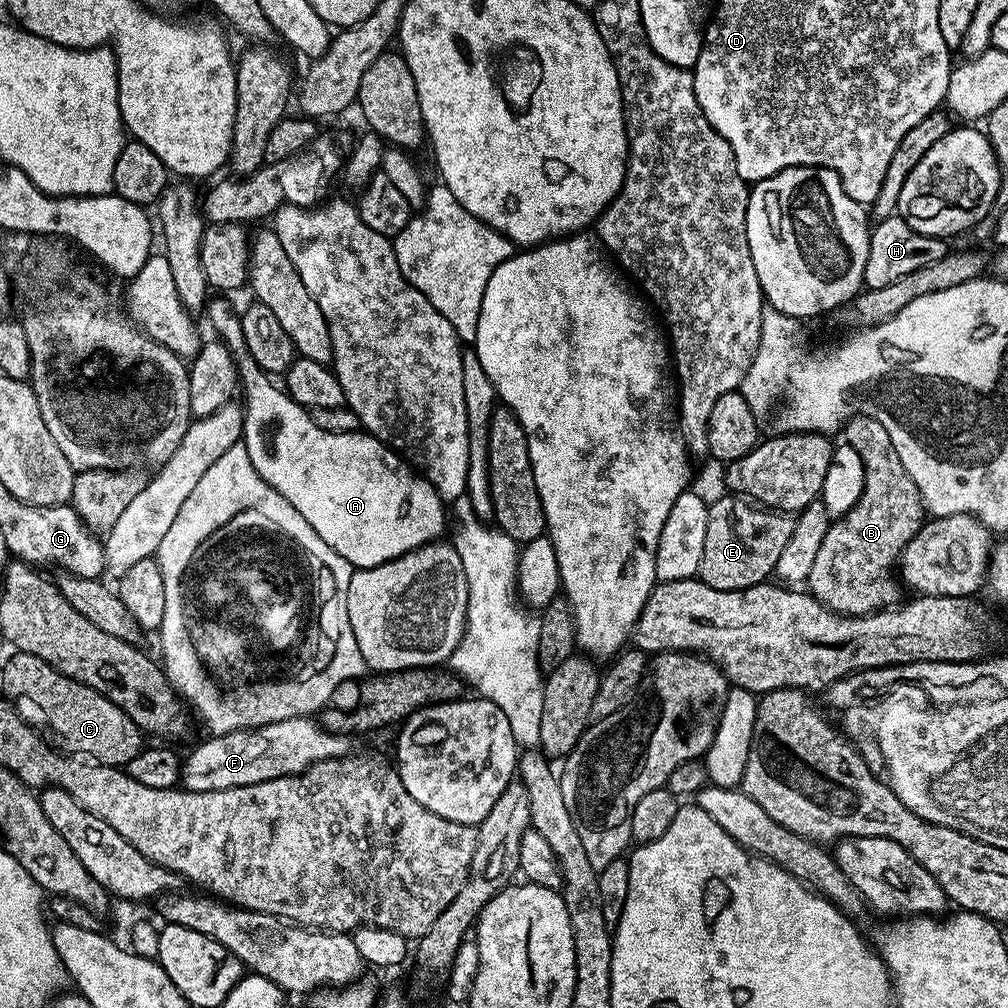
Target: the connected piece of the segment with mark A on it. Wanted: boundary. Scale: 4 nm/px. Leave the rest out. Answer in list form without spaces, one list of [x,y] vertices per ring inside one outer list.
[[[209,299],[206,305],[206,315],[212,323],[212,328],[217,337],[223,340],[224,345],[232,352],[236,360],[236,375],[239,387],[244,392],[242,407],[244,409],[244,434],[242,443],[246,446],[246,454],[250,462],[254,462],[254,470],[306,522],[314,526],[314,534],[334,550],[334,554],[342,554],[346,562],[352,564],[353,569],[373,568],[379,564],[390,562],[407,552],[413,552],[423,544],[430,544],[441,539],[444,532],[445,501],[430,486],[430,482],[417,473],[416,469],[409,466],[401,457],[397,456],[387,444],[383,444],[376,436],[369,436],[363,430],[356,432],[327,432],[313,413],[304,405],[294,402],[288,397],[287,392],[279,383],[272,384],[273,377],[263,372],[250,358],[246,350],[246,338],[242,338],[240,317],[227,304],[227,299]]]

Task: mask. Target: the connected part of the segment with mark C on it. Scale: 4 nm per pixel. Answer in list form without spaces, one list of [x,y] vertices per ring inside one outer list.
[[[16,652],[5,664],[2,672],[3,697],[13,704],[16,712],[23,720],[31,724],[32,727],[47,732],[50,730],[54,734],[52,737],[55,747],[66,754],[73,754],[86,757],[99,764],[106,764],[112,767],[125,767],[137,754],[144,749],[144,734],[140,728],[130,718],[125,711],[122,711],[116,703],[110,702],[102,694],[98,694],[92,687],[62,674],[56,668],[50,666],[37,655]]]

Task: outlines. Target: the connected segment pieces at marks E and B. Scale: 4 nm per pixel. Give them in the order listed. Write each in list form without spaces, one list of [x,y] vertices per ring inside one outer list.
[[[723,494],[708,506],[706,518],[706,546],[702,546],[702,562],[698,578],[706,586],[714,586],[714,590],[737,592],[755,584],[765,583],[775,573],[776,563],[782,550],[794,533],[796,521],[787,512],[778,512],[763,507],[739,494]]]
[[[853,416],[842,429],[842,440],[858,453],[862,469],[862,494],[845,516],[831,521],[814,559],[814,566],[810,569],[806,588],[814,599],[822,602],[831,612],[838,612],[842,616],[866,616],[869,612],[889,607],[897,599],[895,596],[899,594],[901,585],[894,575],[894,569],[910,538],[914,538],[914,534],[918,534],[926,522],[926,509],[918,486],[914,486],[914,478],[906,474],[906,466],[902,466],[902,458],[898,458],[898,450],[894,450],[890,434],[886,434],[886,426],[882,426],[875,416]]]

